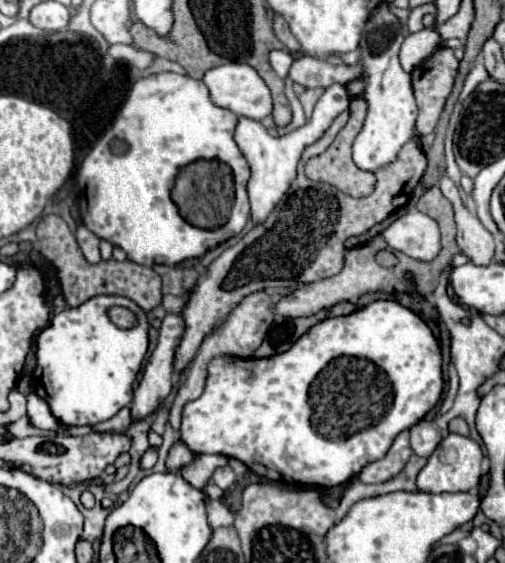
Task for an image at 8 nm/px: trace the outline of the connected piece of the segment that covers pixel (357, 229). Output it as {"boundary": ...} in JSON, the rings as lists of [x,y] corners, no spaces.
{"boundary":[[[414,134],[414,138],[400,150],[400,156],[396,162],[392,162],[390,166],[382,168],[376,178],[376,190],[366,196],[366,198],[352,198],[352,196],[344,196],[342,192],[336,192],[336,200],[338,200],[338,224],[334,226],[334,230],[340,230],[340,248],[342,244],[350,238],[350,236],[360,236],[364,232],[368,232],[374,224],[384,222],[394,210],[406,206],[406,202],[410,200],[410,194],[414,190],[414,186],[418,184],[418,180],[422,178],[426,170],[426,156],[424,150],[420,146],[420,138],[418,134]]]}

